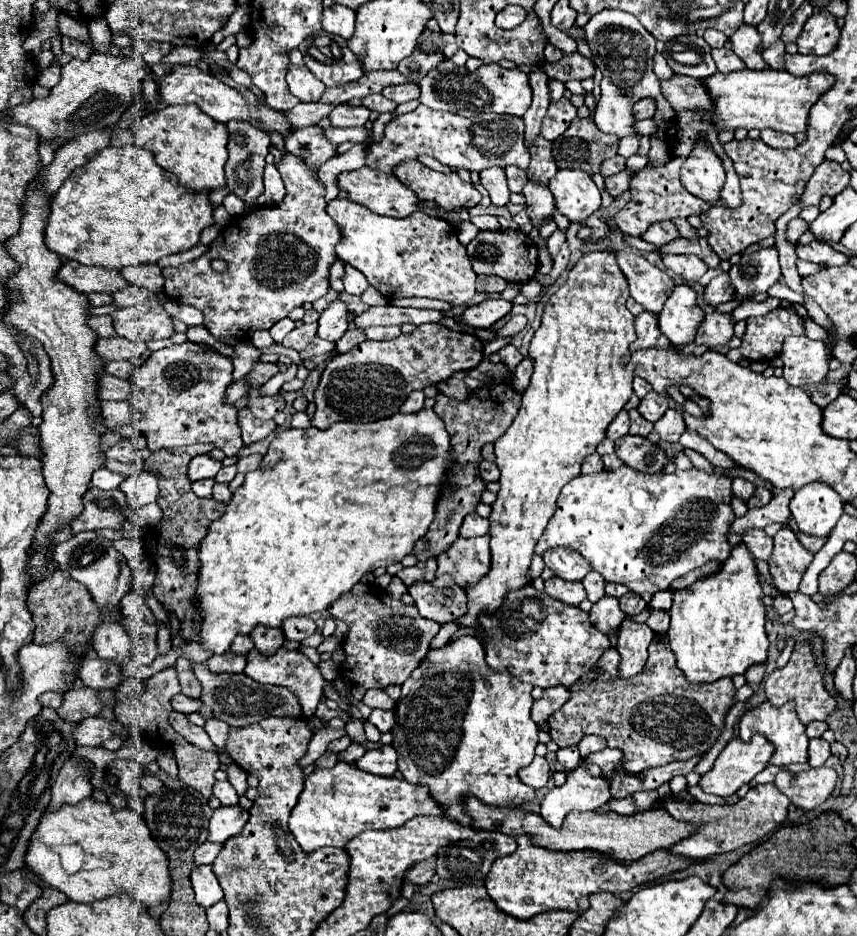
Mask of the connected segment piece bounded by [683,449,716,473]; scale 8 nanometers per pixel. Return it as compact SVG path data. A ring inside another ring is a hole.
M684 449L683 452L697 469L704 470L708 473L712 473L716 470L716 468L698 452L691 449Z

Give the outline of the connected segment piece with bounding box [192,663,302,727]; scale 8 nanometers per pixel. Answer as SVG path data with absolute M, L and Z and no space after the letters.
M194 663L194 673L202 685L202 703L206 703L214 717L232 725L232 727L244 727L244 725L252 725L256 721L262 721L270 715L276 715L276 717L300 717L302 711L300 711L300 705L298 705L298 699L292 691L284 689L284 687L276 687L276 685L262 685L262 683L256 683L254 679L246 677L244 673L212 673L206 665L200 665L200 663Z

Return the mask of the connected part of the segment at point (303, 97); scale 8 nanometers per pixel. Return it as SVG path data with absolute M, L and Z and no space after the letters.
M292 63L288 65L286 83L288 83L290 93L296 95L304 103L318 101L326 89L324 83L320 83L320 79L316 79L304 65L292 65Z

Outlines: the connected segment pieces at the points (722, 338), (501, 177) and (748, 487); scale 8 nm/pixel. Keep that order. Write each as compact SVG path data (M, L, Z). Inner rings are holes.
M710 313L704 317L700 331L696 333L696 343L706 343L710 347L726 345L734 337L732 313Z
M490 167L480 171L480 183L486 187L494 205L502 207L510 199L510 191L506 185L506 173L502 167Z
M738 477L738 479L732 479L732 491L734 491L734 495L740 497L742 501L748 501L748 499L752 497L752 493L754 493L754 485L752 485L750 481Z

